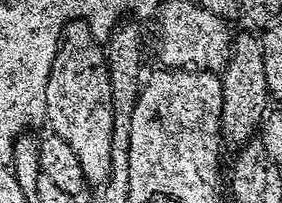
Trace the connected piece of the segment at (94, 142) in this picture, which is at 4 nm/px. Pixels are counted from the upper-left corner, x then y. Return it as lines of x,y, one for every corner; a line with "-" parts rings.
70,20
61,29
58,53
52,62
52,70
48,74
45,123
50,124
49,131
53,135
64,138
64,142
68,142
68,146
72,146
76,158
80,158
80,170
84,172
87,185
92,186
96,182
100,186
109,181
112,175
114,132
110,74
103,45
99,43
94,33
90,31
89,24
85,21

